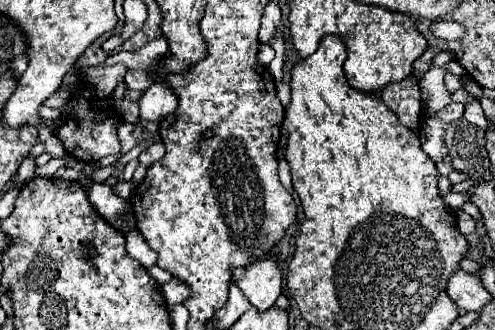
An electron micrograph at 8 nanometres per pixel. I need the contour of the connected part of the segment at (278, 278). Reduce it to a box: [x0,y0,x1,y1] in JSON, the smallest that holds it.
[235,254,283,312]

